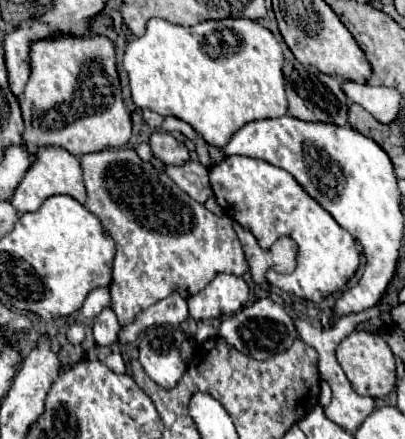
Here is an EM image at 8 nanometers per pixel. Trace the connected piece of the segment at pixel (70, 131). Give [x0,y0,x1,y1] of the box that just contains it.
[20,34,130,156]

